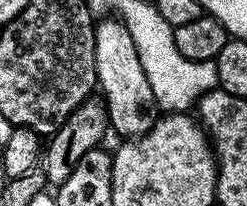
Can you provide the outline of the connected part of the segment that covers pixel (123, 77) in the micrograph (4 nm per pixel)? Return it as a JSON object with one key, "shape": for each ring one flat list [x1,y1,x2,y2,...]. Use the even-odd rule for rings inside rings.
{"shape":[[109,16,96,23,95,32,95,68,100,97,109,110,109,124,112,133,122,134,121,138,133,140,148,133,159,119,159,107,155,92,151,92,151,83,147,81,147,72,139,61,139,52,131,32,127,32,124,22]]}

